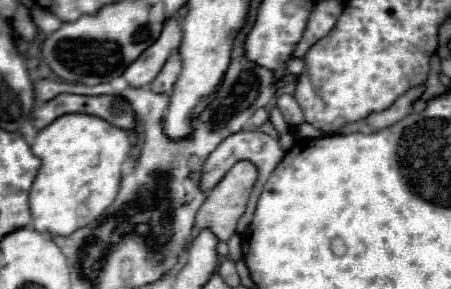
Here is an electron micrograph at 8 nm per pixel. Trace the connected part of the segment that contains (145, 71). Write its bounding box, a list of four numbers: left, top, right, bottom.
[123,18,181,86]

